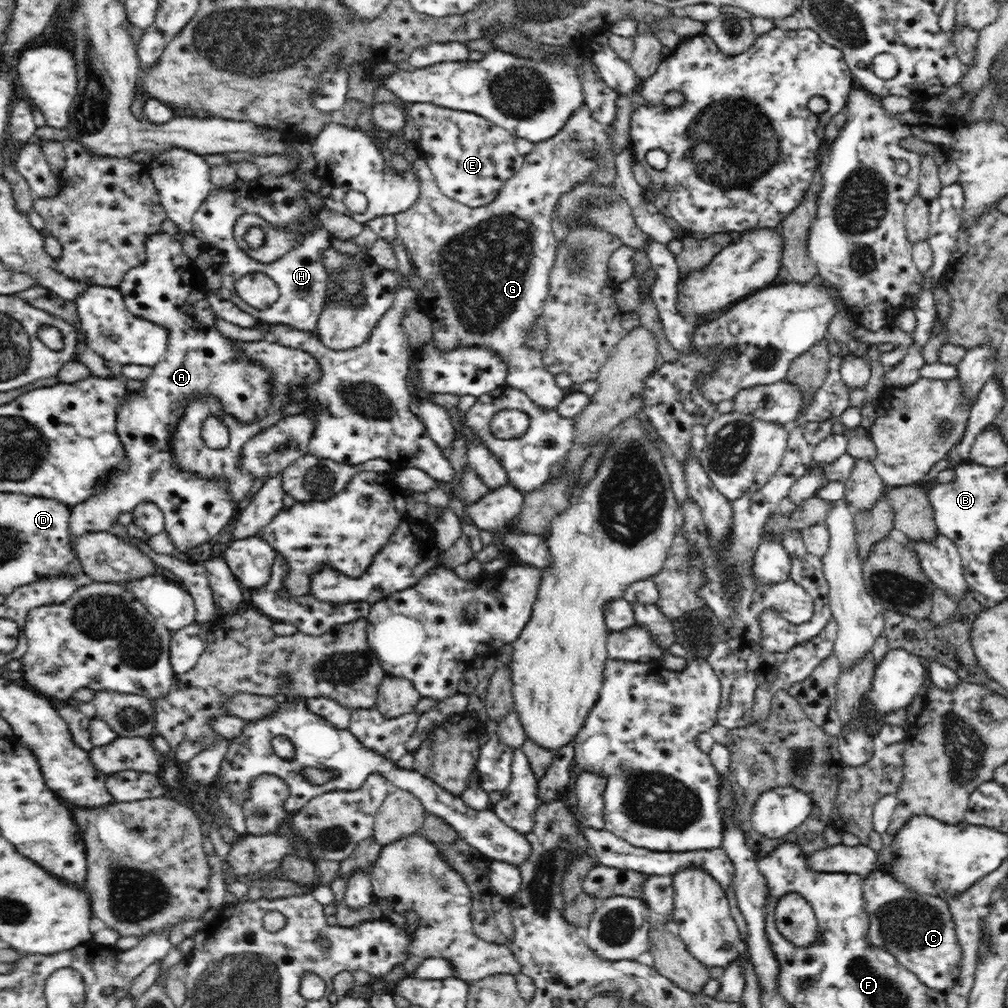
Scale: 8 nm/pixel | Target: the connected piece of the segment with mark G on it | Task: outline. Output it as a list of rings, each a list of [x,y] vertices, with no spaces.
[[[585,106],[573,111],[556,136],[534,143],[532,152],[524,155],[522,168],[504,182],[495,200],[478,208],[470,208],[442,194],[432,170],[419,157],[412,164],[420,187],[417,201],[408,210],[395,214],[397,236],[424,285],[417,303],[422,312],[431,318],[435,347],[446,352],[473,346],[492,346],[492,351],[496,350],[501,358],[508,358],[507,366],[512,366],[512,370],[507,370],[508,382],[503,382],[503,386],[525,392],[540,409],[556,409],[565,397],[564,389],[555,381],[555,375],[546,370],[541,354],[524,346],[524,330],[528,330],[532,322],[537,322],[536,318],[541,320],[550,292],[550,273],[558,247],[550,227],[550,214],[562,192],[571,191],[585,180],[598,186],[618,186],[617,152],[610,134],[605,130],[606,126],[594,120]]]

